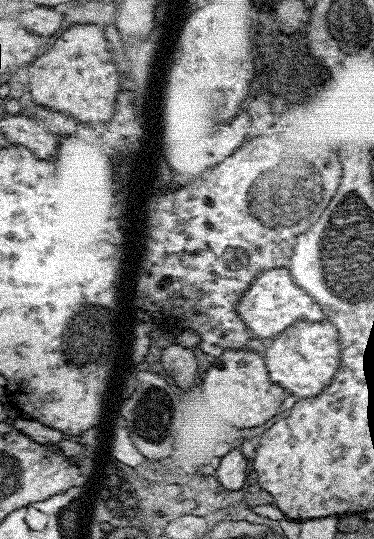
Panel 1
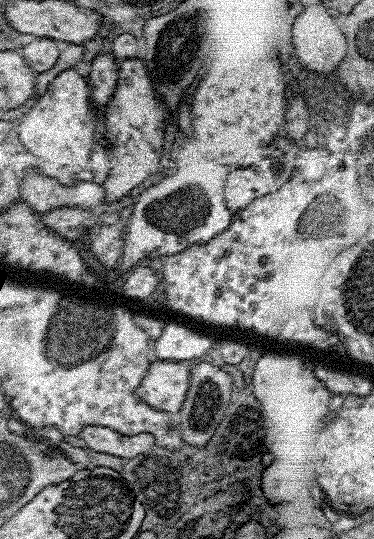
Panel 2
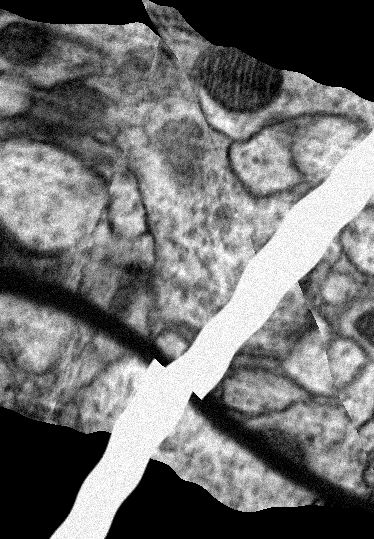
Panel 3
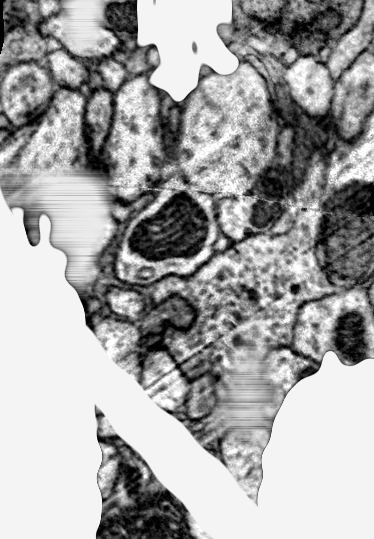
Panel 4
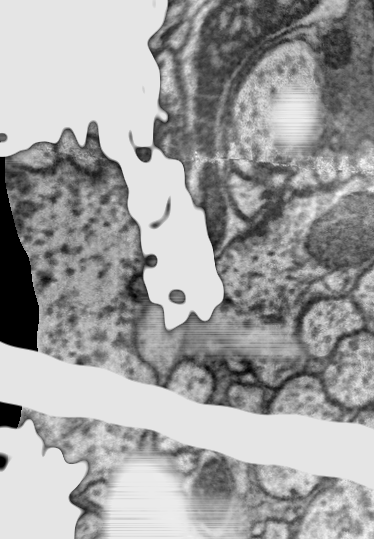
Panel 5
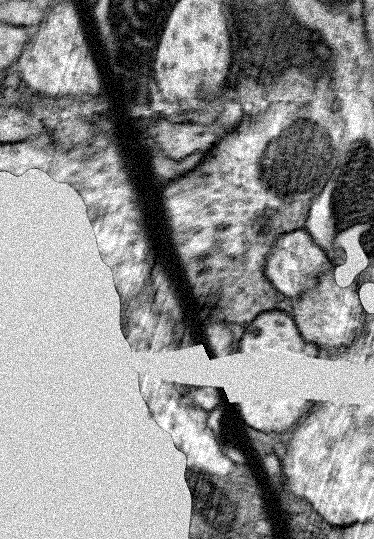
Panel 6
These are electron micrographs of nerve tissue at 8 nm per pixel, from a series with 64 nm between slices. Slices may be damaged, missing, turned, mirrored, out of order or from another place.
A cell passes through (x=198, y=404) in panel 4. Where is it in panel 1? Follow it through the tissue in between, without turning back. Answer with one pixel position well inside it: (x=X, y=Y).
(x=180, y=361)

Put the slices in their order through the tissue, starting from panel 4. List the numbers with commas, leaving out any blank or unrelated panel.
4, 2, 3, 1, 6, 5

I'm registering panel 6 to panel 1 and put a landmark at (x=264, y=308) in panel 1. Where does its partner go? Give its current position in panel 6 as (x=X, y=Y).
(x=289, y=270)

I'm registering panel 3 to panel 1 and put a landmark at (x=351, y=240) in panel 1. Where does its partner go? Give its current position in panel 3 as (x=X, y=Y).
(x=223, y=73)

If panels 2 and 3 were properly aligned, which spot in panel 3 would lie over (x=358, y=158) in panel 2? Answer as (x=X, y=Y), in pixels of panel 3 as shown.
(x=141, y=100)

